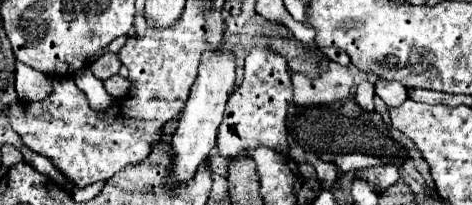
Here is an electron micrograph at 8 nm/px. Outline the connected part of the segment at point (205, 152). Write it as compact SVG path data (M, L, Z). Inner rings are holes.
M220 43L214 51L204 51L198 77L190 89L190 97L186 101L186 107L180 115L178 129L172 135L172 153L174 153L174 167L172 167L172 185L184 183L194 177L198 165L208 159L216 147L216 133L218 125L224 119L228 97L234 89L236 81L236 57L232 51L232 45Z

